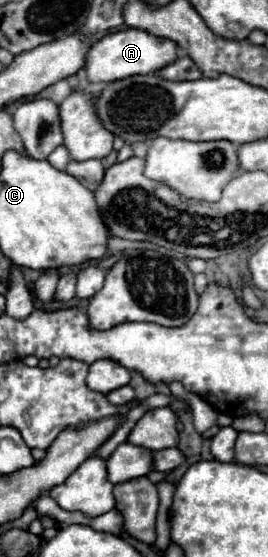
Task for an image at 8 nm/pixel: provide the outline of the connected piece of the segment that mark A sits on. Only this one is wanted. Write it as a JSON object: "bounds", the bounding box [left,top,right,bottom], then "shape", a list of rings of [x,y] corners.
{"bounds":[86,28,178,82],"shape":[[[124,28],[118,32],[112,32],[98,40],[86,58],[86,72],[90,82],[114,82],[122,80],[126,76],[136,74],[152,74],[166,64],[172,64],[178,58],[178,44],[174,40],[162,40],[158,36],[150,36],[150,32],[142,32],[138,28]]]}

